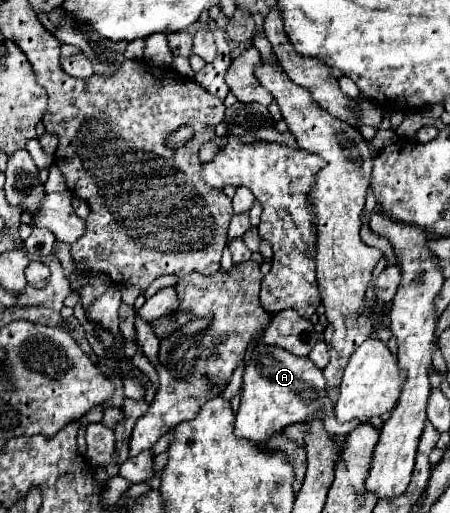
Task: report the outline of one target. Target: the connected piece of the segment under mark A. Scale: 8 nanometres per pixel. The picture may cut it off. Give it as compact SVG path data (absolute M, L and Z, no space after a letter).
M258 343L252 349L250 361L244 367L244 385L242 385L242 395L240 395L240 407L236 413L236 425L234 425L234 435L262 443L268 441L280 427L286 427L296 421L306 421L312 415L320 413L328 433L334 435L346 435L356 427L356 423L346 423L340 425L336 417L332 415L332 401L326 393L316 391L326 391L326 379L322 375L322 369L314 367L308 357L296 357L286 349L274 347L274 345L264 345Z

